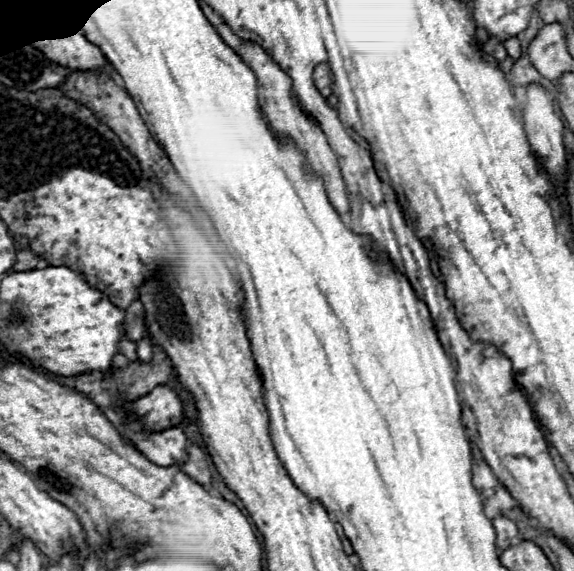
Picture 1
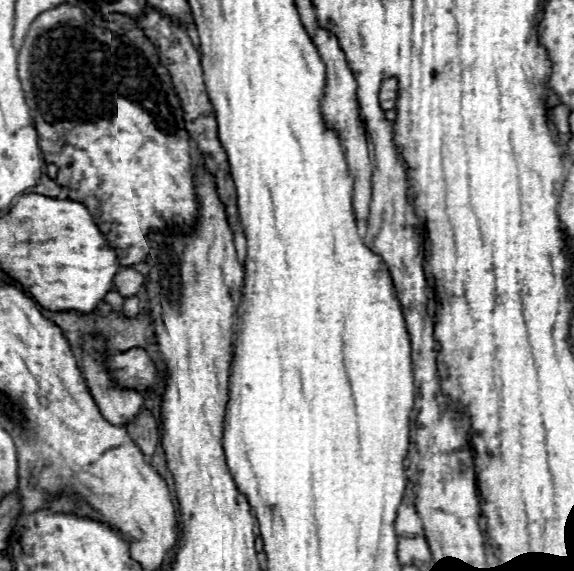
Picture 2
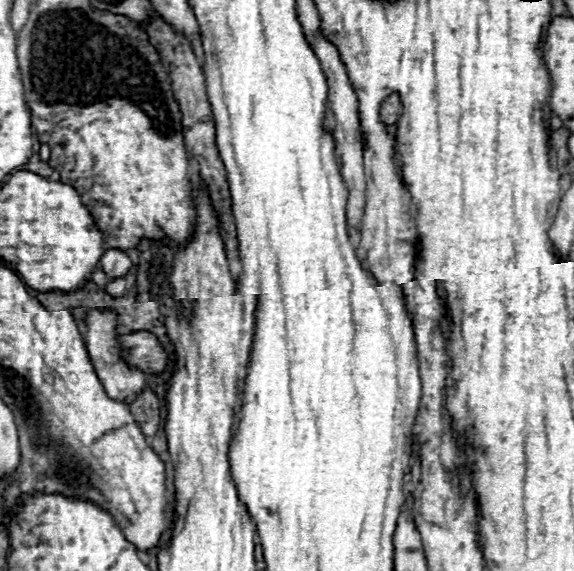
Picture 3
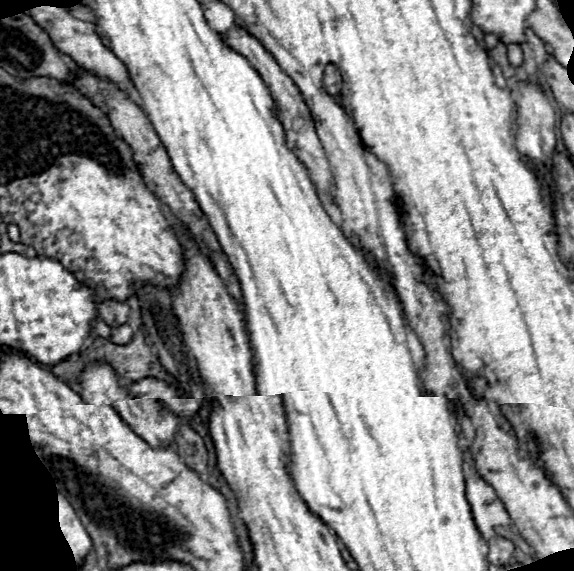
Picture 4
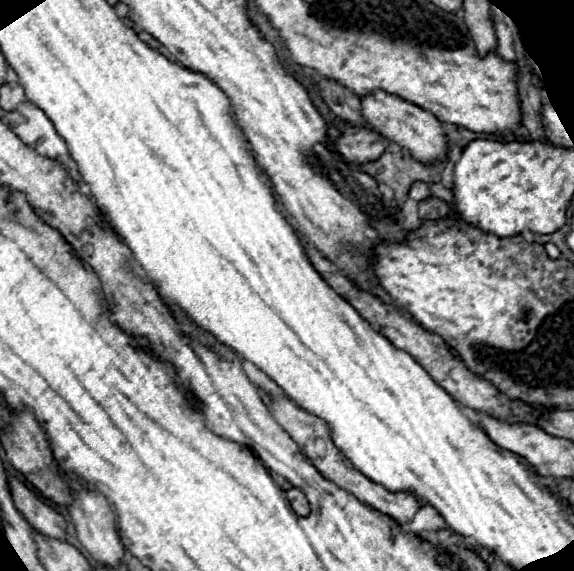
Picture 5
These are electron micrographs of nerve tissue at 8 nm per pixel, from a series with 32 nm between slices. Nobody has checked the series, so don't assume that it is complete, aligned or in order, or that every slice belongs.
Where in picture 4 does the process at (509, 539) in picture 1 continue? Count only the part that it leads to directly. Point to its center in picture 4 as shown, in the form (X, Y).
(502, 549)

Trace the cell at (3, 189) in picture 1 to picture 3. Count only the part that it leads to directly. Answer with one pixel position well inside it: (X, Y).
(99, 96)

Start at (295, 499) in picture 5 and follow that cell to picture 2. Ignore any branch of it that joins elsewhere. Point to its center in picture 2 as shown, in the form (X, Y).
(387, 96)

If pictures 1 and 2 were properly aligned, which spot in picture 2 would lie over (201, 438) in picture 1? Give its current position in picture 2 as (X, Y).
(158, 411)

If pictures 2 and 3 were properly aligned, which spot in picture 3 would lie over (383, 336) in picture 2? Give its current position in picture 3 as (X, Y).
(393, 349)

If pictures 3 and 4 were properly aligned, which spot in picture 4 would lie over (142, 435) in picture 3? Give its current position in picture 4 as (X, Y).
(198, 477)

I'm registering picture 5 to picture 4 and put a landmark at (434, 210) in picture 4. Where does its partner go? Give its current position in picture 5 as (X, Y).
(161, 408)

